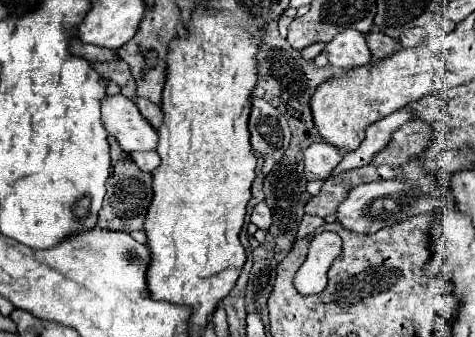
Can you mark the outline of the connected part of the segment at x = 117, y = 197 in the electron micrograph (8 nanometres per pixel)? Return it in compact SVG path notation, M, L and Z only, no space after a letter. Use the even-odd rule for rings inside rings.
M109 137L109 145L111 145L111 167L113 167L113 171L111 171L111 177L107 179L107 193L105 193L103 207L99 211L97 227L101 227L101 229L123 229L123 231L131 233L131 231L143 229L147 209L149 209L149 203L153 199L151 175L143 173L131 161L131 157L121 149L121 145L115 141L115 137Z

